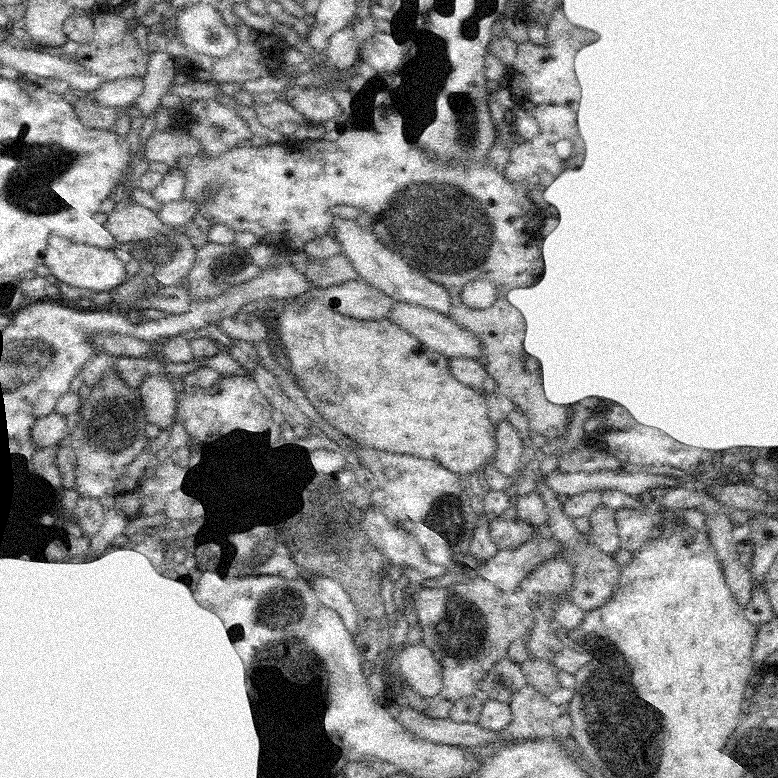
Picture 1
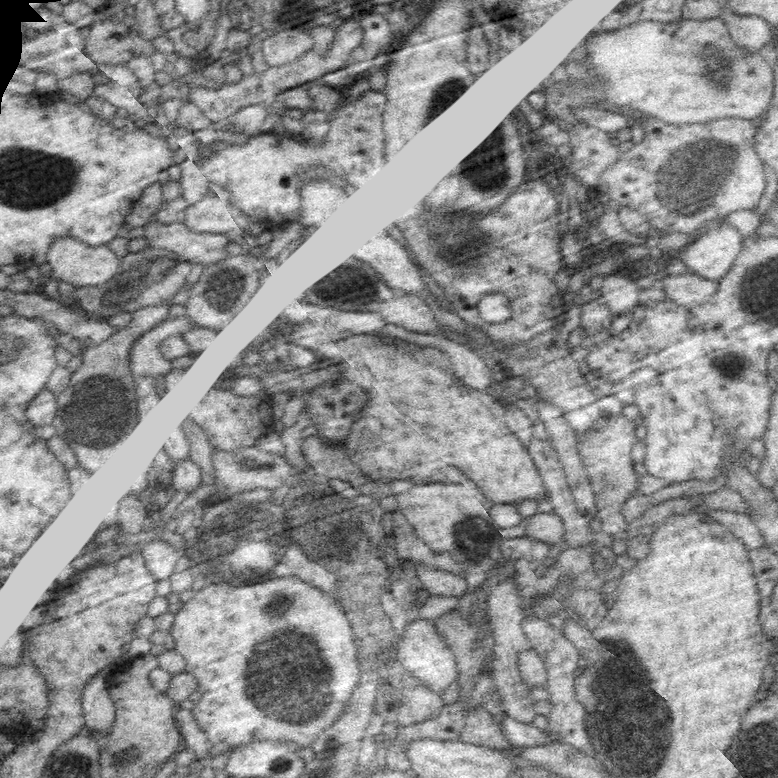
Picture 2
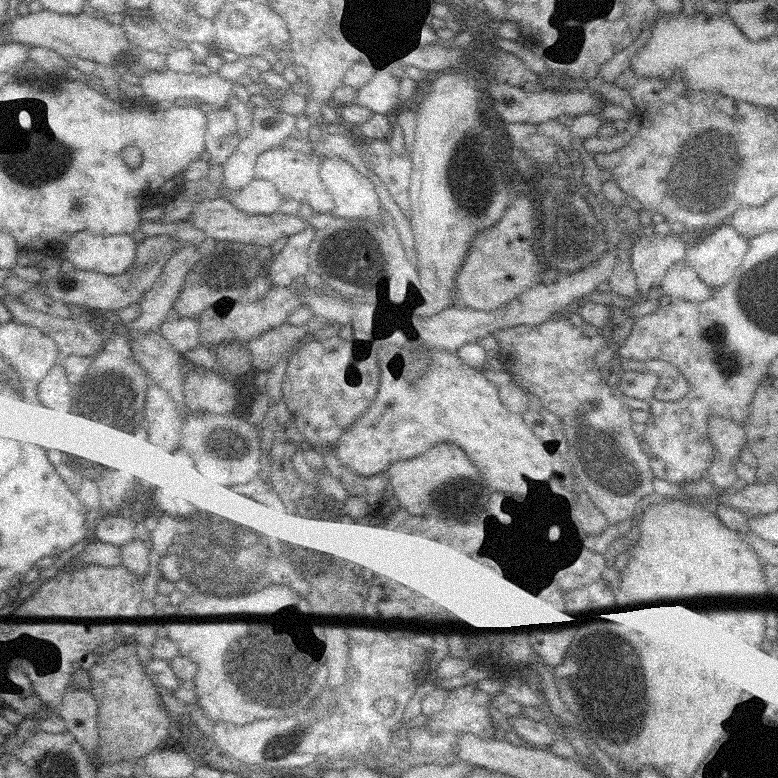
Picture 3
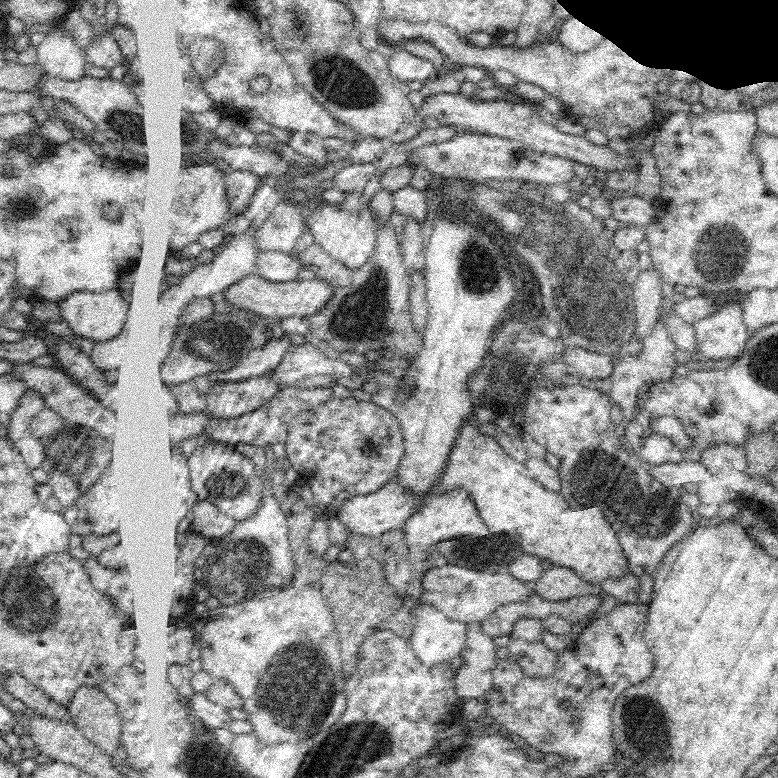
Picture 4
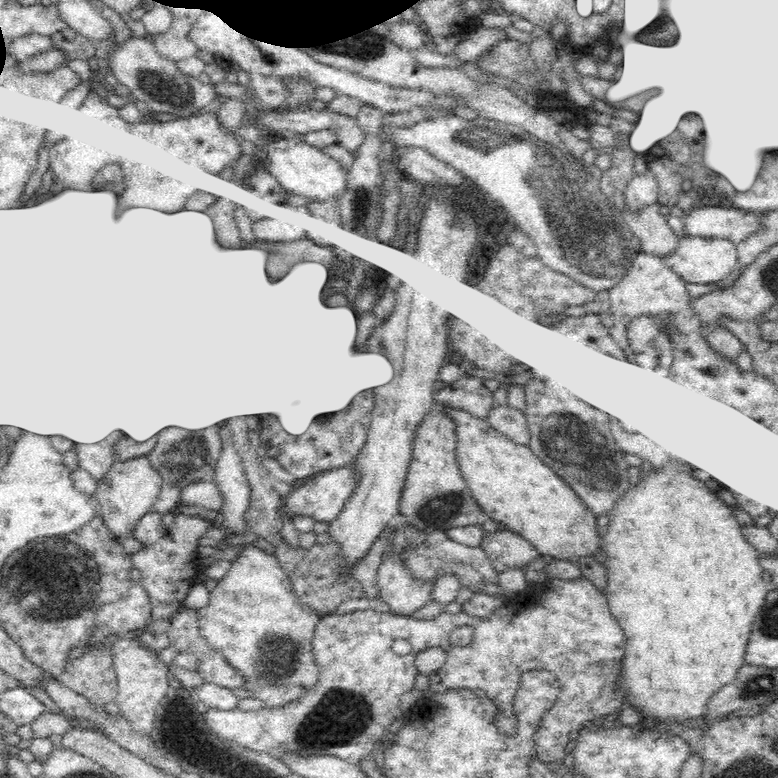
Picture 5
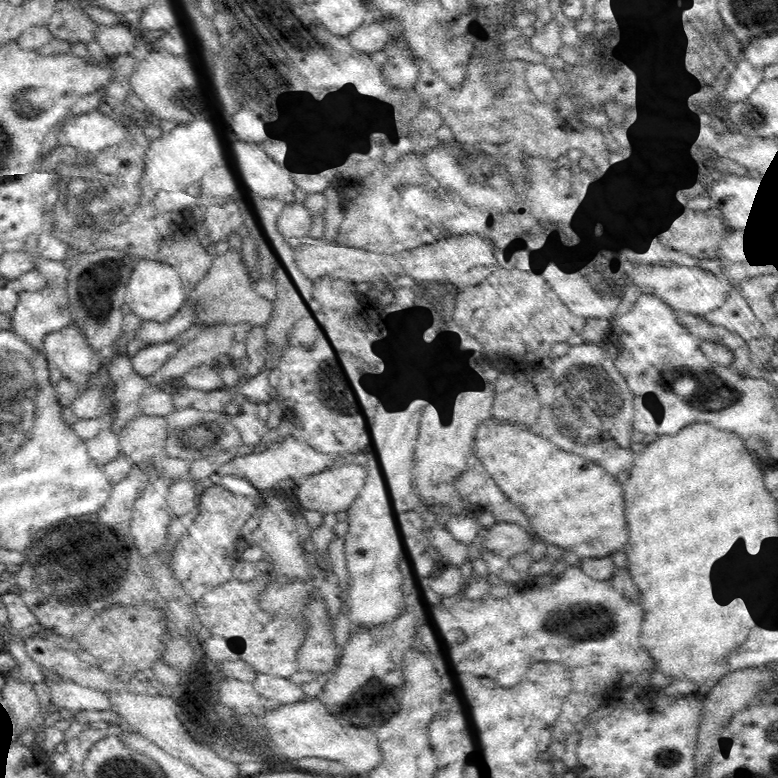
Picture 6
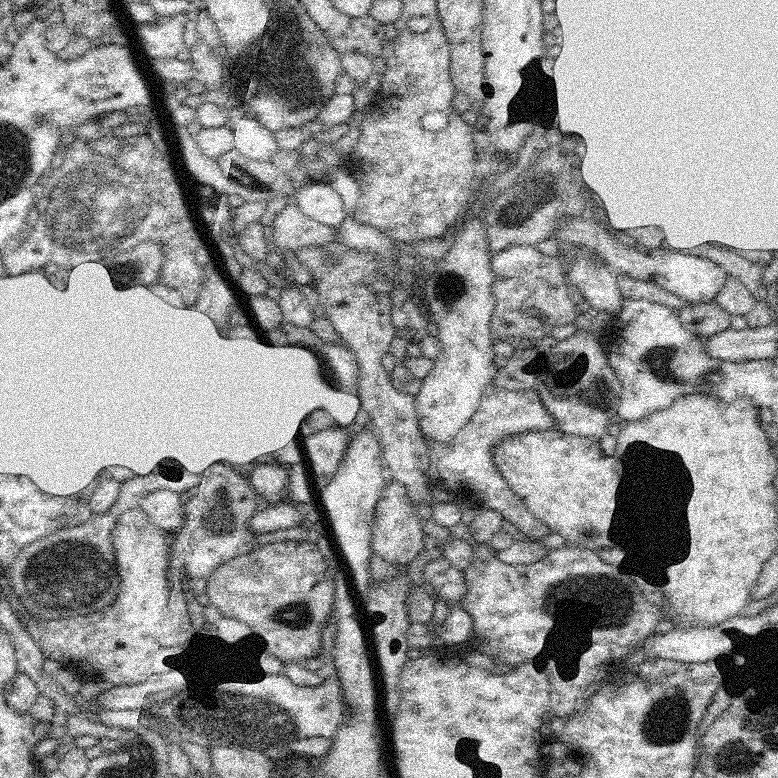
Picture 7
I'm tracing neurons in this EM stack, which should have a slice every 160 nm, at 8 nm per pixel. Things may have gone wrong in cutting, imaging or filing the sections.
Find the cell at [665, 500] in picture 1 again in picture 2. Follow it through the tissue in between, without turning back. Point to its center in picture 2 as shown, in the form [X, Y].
[740, 524]

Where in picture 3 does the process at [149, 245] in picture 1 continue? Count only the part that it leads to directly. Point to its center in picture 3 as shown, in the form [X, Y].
[109, 293]

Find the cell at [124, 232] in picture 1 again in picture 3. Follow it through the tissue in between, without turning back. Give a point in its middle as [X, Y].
[221, 221]

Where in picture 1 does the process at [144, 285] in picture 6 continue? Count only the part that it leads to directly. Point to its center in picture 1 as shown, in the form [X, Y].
[80, 266]

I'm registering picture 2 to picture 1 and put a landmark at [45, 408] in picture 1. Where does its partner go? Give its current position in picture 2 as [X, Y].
[29, 396]

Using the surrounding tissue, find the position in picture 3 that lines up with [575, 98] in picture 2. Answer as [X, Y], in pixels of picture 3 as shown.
[576, 87]

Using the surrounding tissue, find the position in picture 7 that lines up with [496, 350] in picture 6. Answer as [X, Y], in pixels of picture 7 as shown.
[488, 332]

